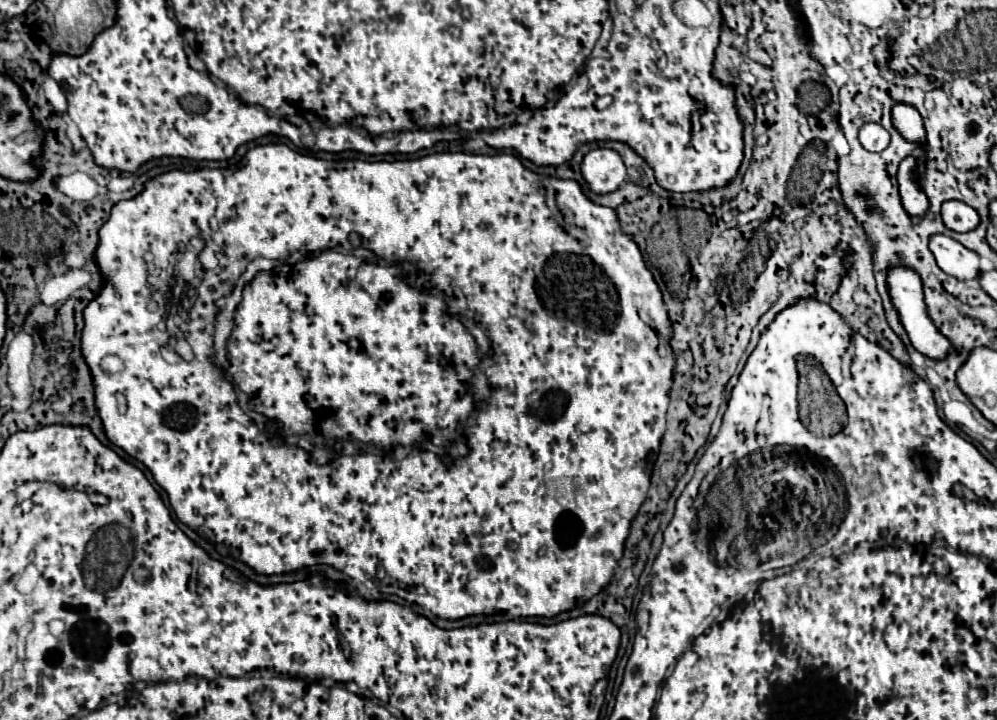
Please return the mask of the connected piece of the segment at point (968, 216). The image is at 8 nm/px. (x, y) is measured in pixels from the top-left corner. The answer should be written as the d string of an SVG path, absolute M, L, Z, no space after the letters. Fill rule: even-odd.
M957 200L945 202L941 208L941 216L945 226L955 232L971 232L975 230L975 226L979 226L979 220L981 220L975 208Z

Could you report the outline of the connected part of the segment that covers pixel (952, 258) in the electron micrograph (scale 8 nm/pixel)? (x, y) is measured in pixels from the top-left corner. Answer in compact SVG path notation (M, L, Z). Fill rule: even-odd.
M933 236L931 238L931 252L935 254L935 260L939 268L959 280L975 280L979 278L979 254L965 248L957 240L949 236Z

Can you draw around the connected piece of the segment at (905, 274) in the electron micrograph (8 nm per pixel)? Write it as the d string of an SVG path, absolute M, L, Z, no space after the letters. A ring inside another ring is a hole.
M891 268L887 282L889 282L889 292L891 292L891 298L893 298L893 306L897 308L899 318L901 318L913 346L921 354L925 354L933 360L945 358L953 348L951 348L949 340L935 328L935 324L931 322L931 318L927 314L927 308L925 308L925 302L923 302L923 284L921 284L919 276L909 268Z

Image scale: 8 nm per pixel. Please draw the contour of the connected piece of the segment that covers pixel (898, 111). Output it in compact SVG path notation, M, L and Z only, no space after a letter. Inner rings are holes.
M899 102L899 104L895 104L893 110L891 110L891 118L893 118L893 126L897 128L897 132L899 132L907 142L917 144L919 154L915 156L915 160L917 160L919 172L921 172L921 176L923 176L923 170L925 170L925 164L927 164L927 152L925 152L927 140L925 140L925 126L923 126L921 114L915 110L915 106L905 104L905 102Z

